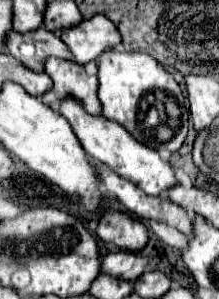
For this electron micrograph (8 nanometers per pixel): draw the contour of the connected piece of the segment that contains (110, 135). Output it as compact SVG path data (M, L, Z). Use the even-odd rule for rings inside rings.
M67 97L67 99L61 101L59 113L69 121L69 125L73 127L73 131L75 131L79 143L81 143L81 147L85 149L85 153L93 161L101 161L103 165L111 167L117 175L129 179L147 195L155 195L155 197L163 195L169 187L173 187L177 183L171 165L167 161L163 161L155 149L145 147L133 135L129 135L125 131L125 127L121 127L119 123L113 123L111 119L105 119L105 117L89 115L81 107L81 103L77 103L73 97Z

